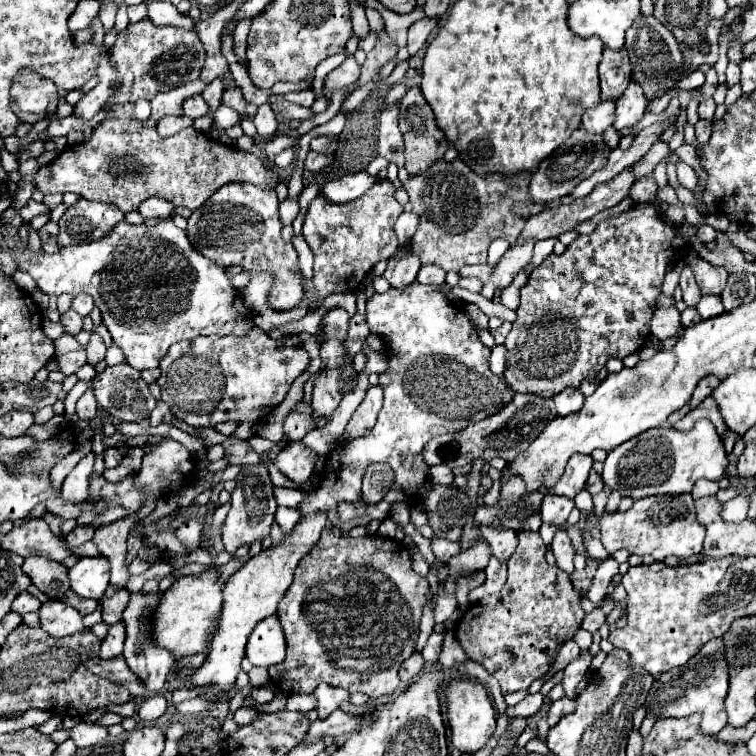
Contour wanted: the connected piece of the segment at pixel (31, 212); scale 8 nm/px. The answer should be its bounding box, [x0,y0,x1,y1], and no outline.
[21,200,49,222]

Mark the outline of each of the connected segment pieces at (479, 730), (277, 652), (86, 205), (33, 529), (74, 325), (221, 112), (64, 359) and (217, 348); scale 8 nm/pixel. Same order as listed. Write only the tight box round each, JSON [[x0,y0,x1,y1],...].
[[445,678,495,754],[247,616,285,668],[59,200,123,246],[1,518,79,562],[63,310,83,334],[213,104,241,130],[59,348,87,376],[157,328,309,428]]

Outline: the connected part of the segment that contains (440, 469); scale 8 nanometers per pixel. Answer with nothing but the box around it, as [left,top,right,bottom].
[429,466,453,484]

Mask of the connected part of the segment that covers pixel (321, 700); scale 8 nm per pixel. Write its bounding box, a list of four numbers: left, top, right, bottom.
[313,684,349,718]

